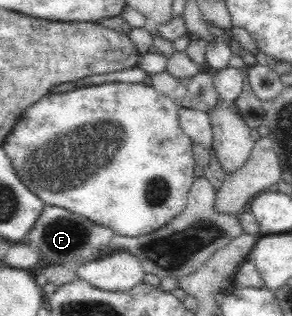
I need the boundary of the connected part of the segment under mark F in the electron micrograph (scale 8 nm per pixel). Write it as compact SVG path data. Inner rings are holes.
M51 205L42 207L42 213L34 221L32 229L28 231L28 241L32 246L40 249L42 259L56 265L68 266L70 263L72 267L109 255L112 252L110 249L112 237L114 237L113 229L94 223L67 209Z

